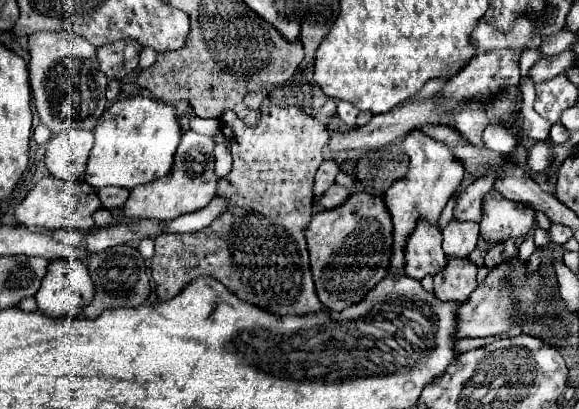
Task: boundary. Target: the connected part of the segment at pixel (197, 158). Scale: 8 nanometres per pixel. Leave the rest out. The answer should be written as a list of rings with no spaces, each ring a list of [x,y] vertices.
[[[192,130],[184,132],[182,142],[180,142],[176,156],[174,156],[172,170],[166,176],[146,184],[146,186],[136,186],[130,192],[130,198],[124,202],[120,218],[128,220],[128,224],[138,222],[138,220],[164,222],[164,220],[170,220],[170,218],[178,218],[180,214],[204,208],[214,198],[216,180],[218,180],[216,174],[214,174],[212,150],[214,150],[214,140],[200,136]]]

